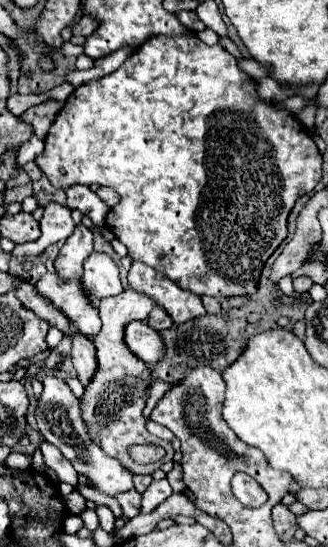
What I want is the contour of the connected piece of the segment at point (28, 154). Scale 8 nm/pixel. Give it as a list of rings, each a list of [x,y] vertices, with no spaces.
[[[31,137],[19,149],[17,155],[17,166],[23,167],[27,162],[34,161],[44,150],[44,142],[37,137]]]

